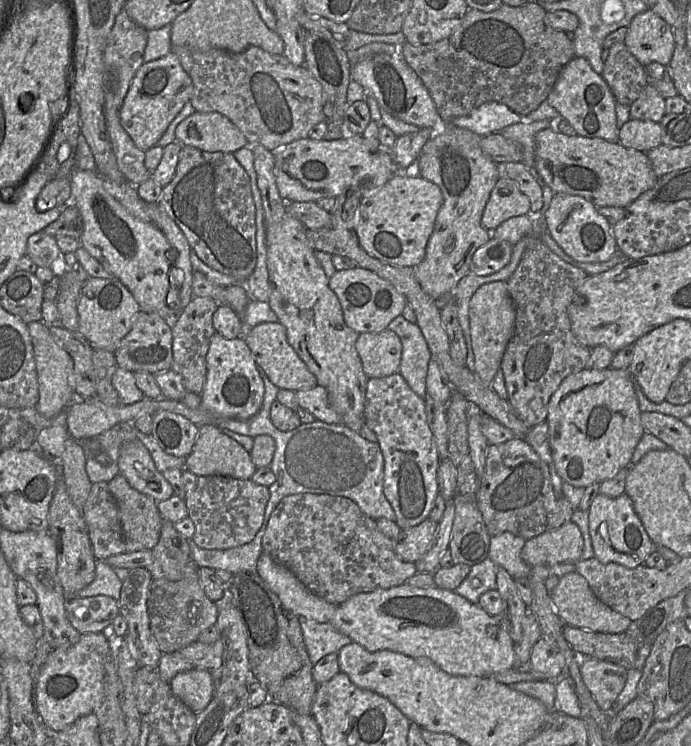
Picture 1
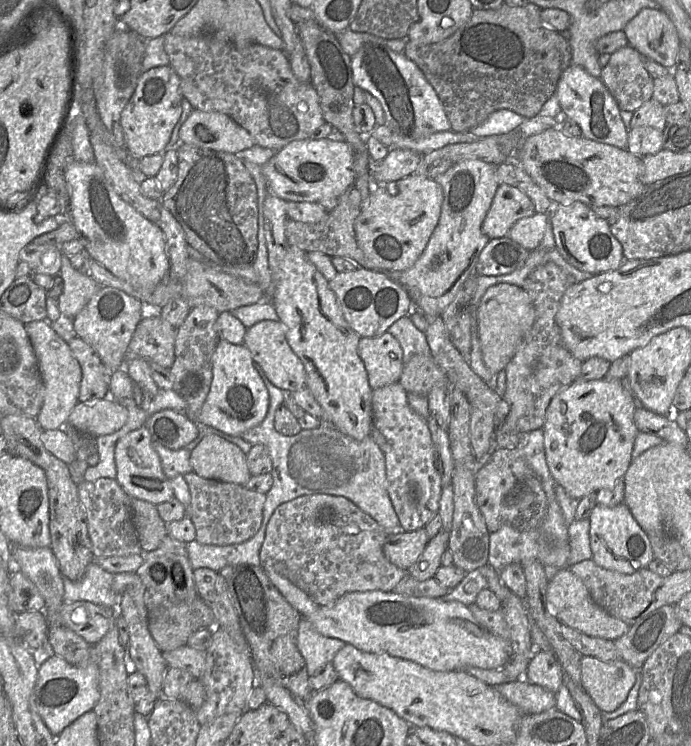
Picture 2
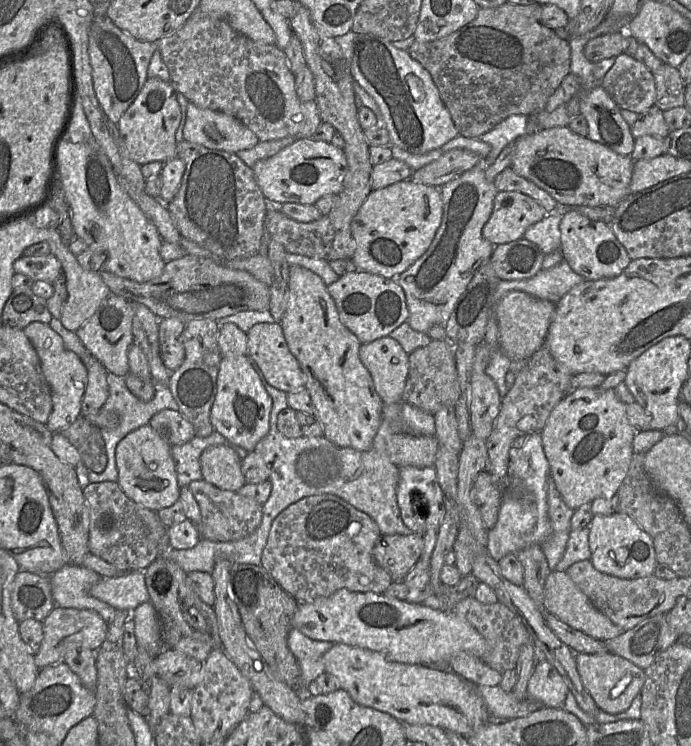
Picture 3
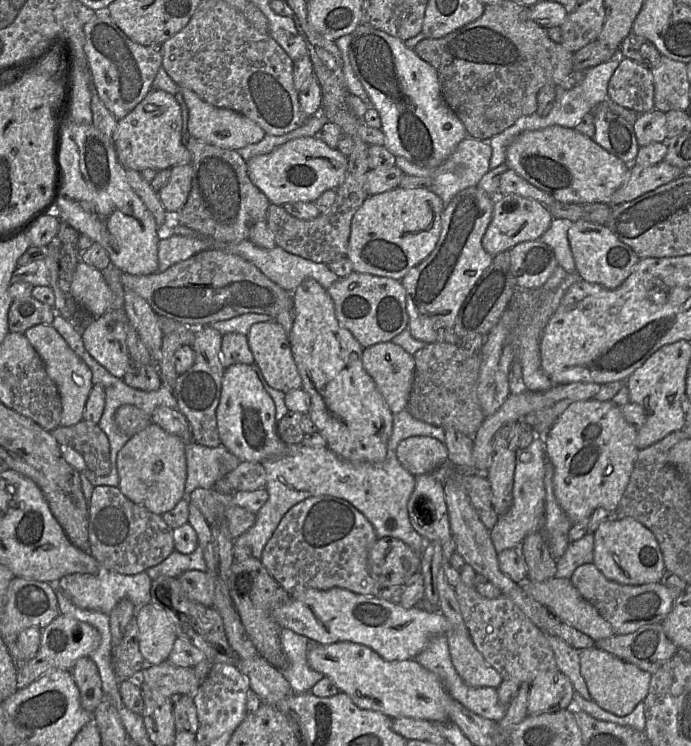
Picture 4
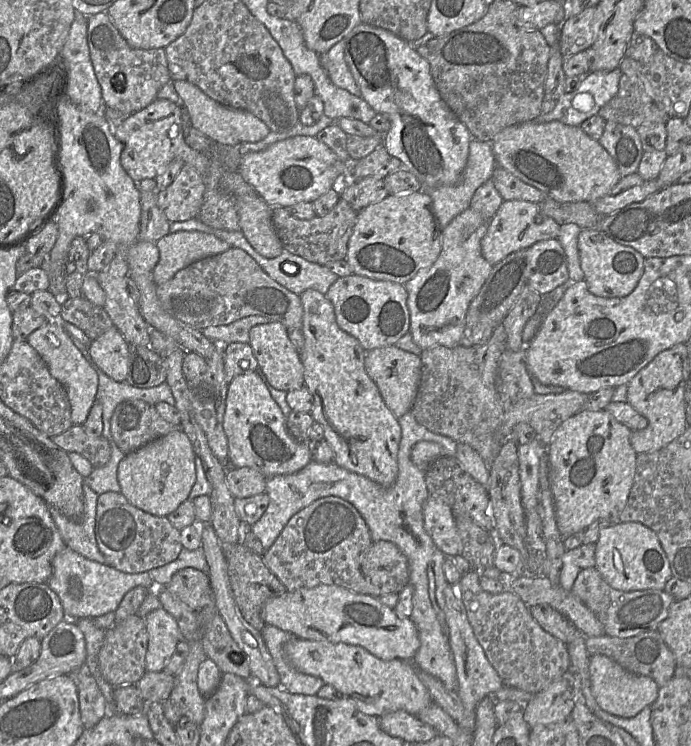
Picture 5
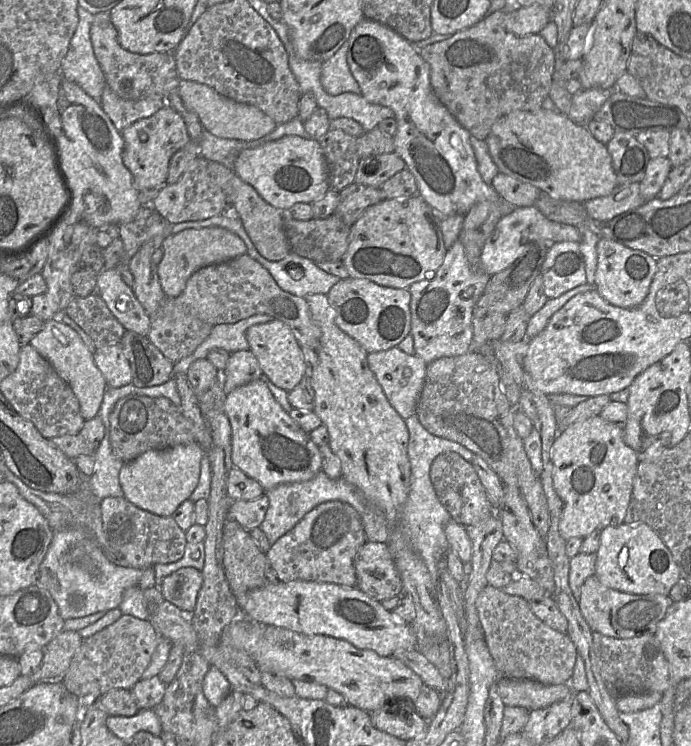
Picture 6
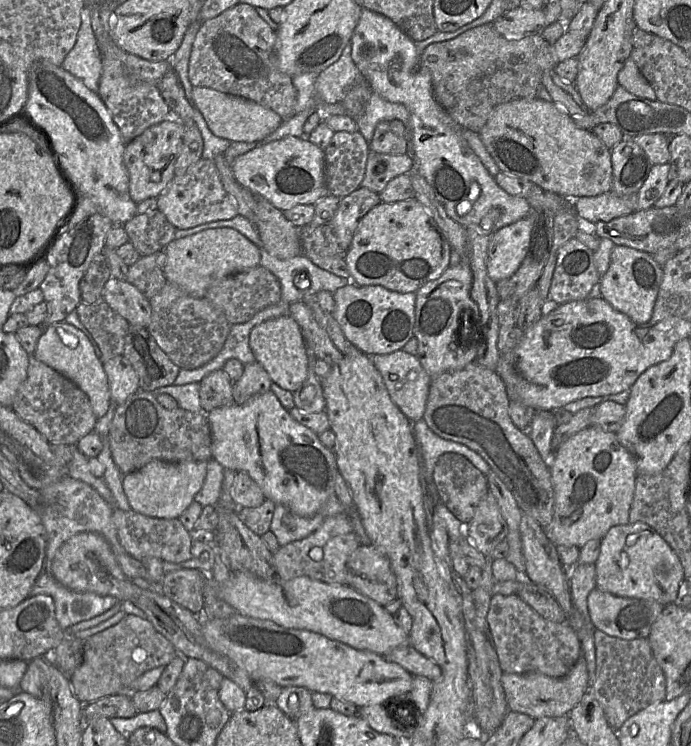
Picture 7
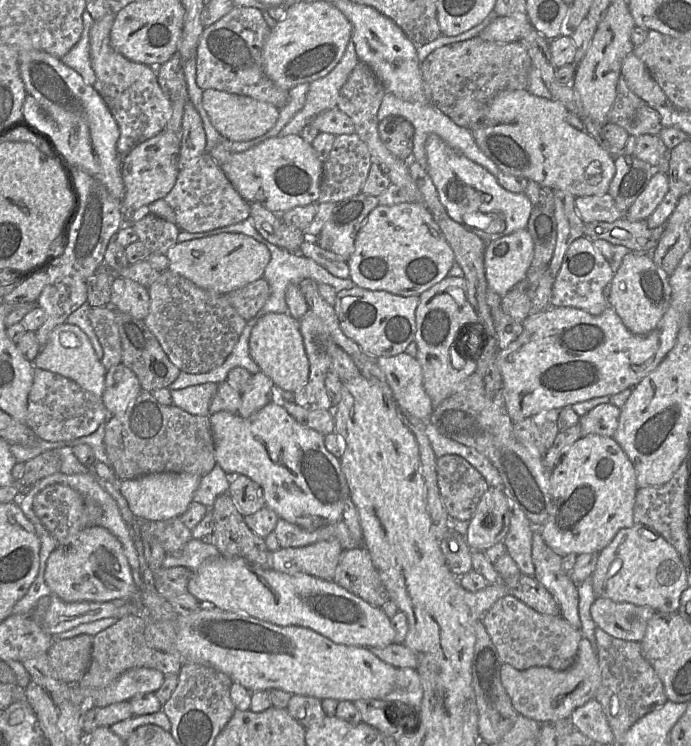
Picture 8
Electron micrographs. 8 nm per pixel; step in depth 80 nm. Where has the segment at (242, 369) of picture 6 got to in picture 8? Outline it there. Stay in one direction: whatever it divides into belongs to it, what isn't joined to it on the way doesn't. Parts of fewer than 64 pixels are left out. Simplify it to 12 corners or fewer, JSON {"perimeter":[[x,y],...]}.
{"perimeter":[[262,371],[241,392],[248,418],[273,401],[278,387]]}

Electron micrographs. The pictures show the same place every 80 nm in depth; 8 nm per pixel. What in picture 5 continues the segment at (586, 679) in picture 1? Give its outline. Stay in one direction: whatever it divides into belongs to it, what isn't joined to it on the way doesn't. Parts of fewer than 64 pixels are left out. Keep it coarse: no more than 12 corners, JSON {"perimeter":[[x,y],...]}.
{"perimeter":[[590,656],[601,709],[633,717],[657,699],[653,678]]}

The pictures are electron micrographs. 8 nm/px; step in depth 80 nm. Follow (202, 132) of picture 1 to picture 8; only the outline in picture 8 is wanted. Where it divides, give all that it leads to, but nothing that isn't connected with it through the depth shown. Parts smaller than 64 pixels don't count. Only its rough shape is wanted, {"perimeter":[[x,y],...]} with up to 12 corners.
{"perimeter":[[203,90],[212,125],[230,141],[268,132],[279,109],[267,102]]}

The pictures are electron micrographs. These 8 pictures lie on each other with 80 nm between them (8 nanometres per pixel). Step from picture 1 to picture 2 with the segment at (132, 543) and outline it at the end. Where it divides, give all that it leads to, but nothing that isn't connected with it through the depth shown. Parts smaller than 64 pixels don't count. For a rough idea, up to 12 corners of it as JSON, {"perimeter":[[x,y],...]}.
{"perimeter":[[131,498],[132,522],[143,552],[167,534],[157,507]]}

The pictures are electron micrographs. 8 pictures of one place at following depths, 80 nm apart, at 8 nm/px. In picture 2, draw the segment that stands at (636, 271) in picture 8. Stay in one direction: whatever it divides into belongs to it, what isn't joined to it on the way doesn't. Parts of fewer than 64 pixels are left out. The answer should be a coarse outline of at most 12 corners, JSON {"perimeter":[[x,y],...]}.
{"perimeter":[[579,201],[554,205],[556,249],[598,275],[623,263],[610,225]]}

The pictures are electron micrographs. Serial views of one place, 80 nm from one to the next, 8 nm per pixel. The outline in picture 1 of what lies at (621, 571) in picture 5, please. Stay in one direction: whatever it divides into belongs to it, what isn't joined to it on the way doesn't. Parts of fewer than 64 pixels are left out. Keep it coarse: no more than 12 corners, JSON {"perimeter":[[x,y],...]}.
{"perimeter":[[626,493],[588,510],[594,557],[626,568],[655,550]]}

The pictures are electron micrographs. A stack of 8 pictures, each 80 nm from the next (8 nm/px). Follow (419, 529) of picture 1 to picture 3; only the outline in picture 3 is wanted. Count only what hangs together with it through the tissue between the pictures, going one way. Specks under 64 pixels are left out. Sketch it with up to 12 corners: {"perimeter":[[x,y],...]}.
{"perimeter":[[423,534],[382,535],[372,557],[395,583],[420,559]]}

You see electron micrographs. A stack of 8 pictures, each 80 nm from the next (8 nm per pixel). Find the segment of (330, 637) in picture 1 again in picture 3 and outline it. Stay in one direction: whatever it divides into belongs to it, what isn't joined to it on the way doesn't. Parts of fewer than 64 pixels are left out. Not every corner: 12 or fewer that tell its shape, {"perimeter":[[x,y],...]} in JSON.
{"perimeter":[[290,628],[287,645],[300,667],[302,687],[325,671],[322,657],[334,643]]}

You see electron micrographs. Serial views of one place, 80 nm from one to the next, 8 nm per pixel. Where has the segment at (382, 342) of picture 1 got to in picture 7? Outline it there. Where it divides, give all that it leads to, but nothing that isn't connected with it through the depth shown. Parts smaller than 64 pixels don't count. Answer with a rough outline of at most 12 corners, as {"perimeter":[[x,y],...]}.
{"perimeter":[[403,350],[370,357],[395,405],[421,420],[431,377]]}

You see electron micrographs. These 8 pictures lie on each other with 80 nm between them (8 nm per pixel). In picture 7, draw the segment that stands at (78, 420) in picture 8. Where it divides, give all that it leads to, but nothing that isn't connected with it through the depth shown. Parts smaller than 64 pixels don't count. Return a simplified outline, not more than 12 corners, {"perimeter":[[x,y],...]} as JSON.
{"perimeter":[[29,355],[12,409],[51,443],[94,430],[88,396]]}

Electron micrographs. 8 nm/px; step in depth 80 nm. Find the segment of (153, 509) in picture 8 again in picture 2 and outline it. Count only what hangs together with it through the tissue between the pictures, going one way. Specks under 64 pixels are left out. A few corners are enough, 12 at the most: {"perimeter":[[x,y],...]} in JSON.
{"perimeter":[[147,427],[118,440],[116,481],[155,506],[174,498]]}

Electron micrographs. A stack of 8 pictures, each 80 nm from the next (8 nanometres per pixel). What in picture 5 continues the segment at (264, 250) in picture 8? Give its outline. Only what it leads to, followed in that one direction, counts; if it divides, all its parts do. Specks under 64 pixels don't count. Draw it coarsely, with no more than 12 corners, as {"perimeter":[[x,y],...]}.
{"perimeter":[[198,231],[169,233],[156,243],[152,273],[164,283],[190,264],[231,246]]}

